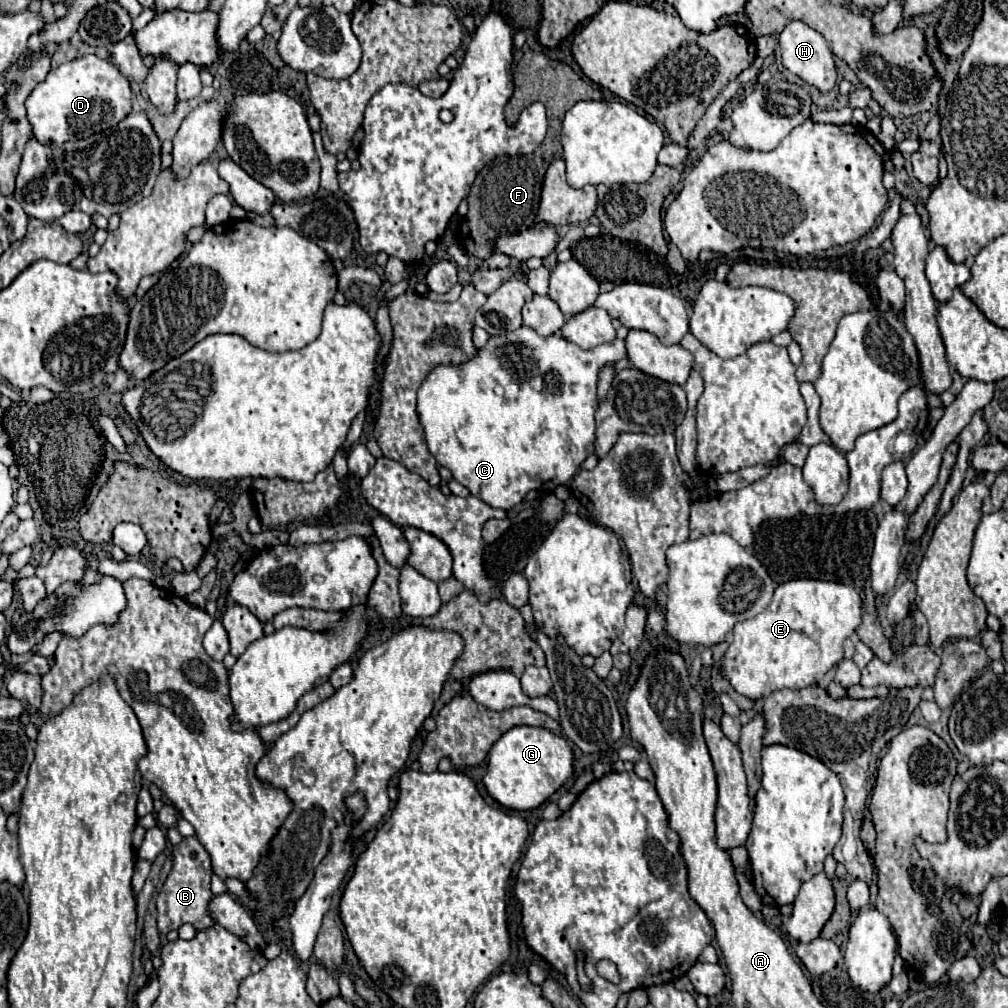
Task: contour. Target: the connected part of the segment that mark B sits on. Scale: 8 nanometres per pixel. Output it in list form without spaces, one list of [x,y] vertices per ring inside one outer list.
[[[185,837],[179,845],[173,847],[173,869],[157,895],[157,927],[163,935],[167,935],[169,931],[179,931],[179,927],[185,923],[193,925],[197,931],[203,931],[217,923],[209,911],[209,903],[213,899],[209,887],[211,873],[213,871],[209,855],[201,847],[197,837]]]

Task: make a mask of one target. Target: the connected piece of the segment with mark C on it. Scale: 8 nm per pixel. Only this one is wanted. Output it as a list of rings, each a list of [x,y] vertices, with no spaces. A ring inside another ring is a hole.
[[[519,327],[505,337],[491,337],[487,345],[477,351],[475,359],[459,365],[433,367],[421,383],[417,413],[425,429],[429,453],[439,465],[447,467],[453,479],[465,485],[471,495],[495,509],[507,511],[519,505],[531,489],[555,491],[559,485],[573,479],[579,465],[591,453],[591,447],[595,447],[599,373],[603,367],[613,367],[623,357],[627,357],[627,351],[621,339],[593,349],[581,349],[559,335],[543,339],[529,327]]]

